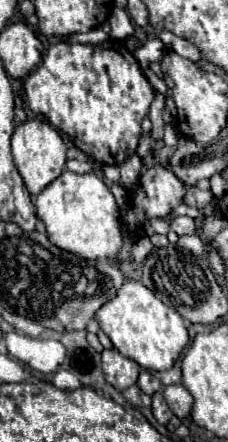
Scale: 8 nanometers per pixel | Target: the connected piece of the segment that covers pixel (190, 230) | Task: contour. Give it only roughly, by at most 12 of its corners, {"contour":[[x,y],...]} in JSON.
{"contour":[[178,216],[170,224],[178,236],[198,234],[190,216]]}

